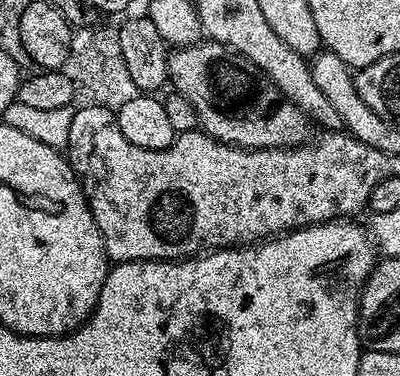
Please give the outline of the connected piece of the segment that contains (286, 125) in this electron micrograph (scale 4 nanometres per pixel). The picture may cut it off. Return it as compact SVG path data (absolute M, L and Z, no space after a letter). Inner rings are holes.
M208 39L169 54L169 81L183 95L208 137L241 149L284 149L310 140L311 122L299 107L284 100L280 91L247 59Z

